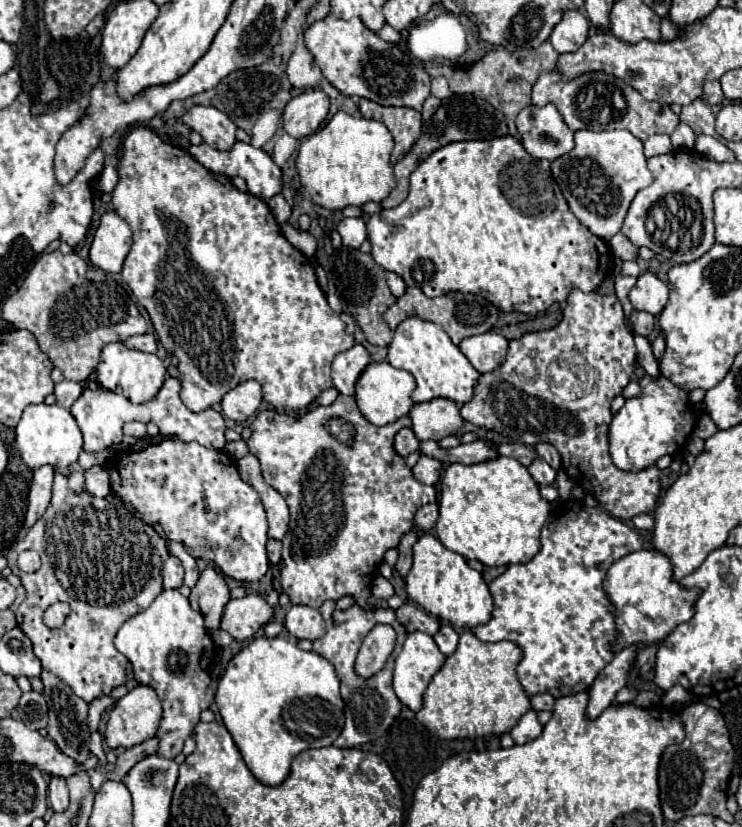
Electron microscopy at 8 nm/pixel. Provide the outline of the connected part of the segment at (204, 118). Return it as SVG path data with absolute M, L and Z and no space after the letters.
M194 105L184 115L180 115L178 121L198 131L210 147L224 151L236 143L236 125L216 107Z

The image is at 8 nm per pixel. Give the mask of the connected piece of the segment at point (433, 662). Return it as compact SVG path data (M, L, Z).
M410 633L394 665L394 691L398 699L412 711L420 711L422 695L444 661L446 657L428 633Z

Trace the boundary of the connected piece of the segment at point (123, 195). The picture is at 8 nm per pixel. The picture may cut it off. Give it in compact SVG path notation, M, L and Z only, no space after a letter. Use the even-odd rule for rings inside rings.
M134 127L124 137L124 141L122 141L122 157L118 159L118 167L116 169L118 169L118 177L120 179L118 179L116 189L112 191L112 207L134 231L134 245L132 245L130 253L126 255L122 277L130 285L130 289L136 295L138 303L144 305L144 309L148 311L162 347L168 353L174 353L178 357L178 361L180 361L180 365L178 365L178 369L180 369L180 383L182 383L180 397L182 397L184 405L190 411L196 411L196 413L202 411L202 409L214 407L214 405L220 403L224 393L228 393L238 383L248 381L248 379L254 379L254 381L260 383L264 401L268 401L272 407L276 407L276 409L292 409L292 411L306 409L322 391L330 389L332 387L332 377L330 377L332 359L340 351L350 349L354 345L354 337L346 335L344 323L342 323L340 315L330 309L330 305L326 301L326 295L320 291L320 287L316 283L316 273L314 273L310 261L306 259L304 253L300 253L294 245L288 243L288 239L280 231L280 225L276 223L274 215L270 213L268 205L262 199L258 199L258 197L254 197L250 193L238 191L232 185L230 177L216 175L216 173L208 171L186 149L174 147L170 143L164 143L148 127ZM208 231L216 233L216 241L206 241L206 233Z

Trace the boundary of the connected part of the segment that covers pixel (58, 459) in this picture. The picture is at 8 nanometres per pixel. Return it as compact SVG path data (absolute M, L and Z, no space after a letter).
M46 403L28 405L22 413L20 423L16 425L16 447L22 461L30 469L38 469L46 463L58 469L66 469L78 461L78 455L82 451L82 433L68 409Z

